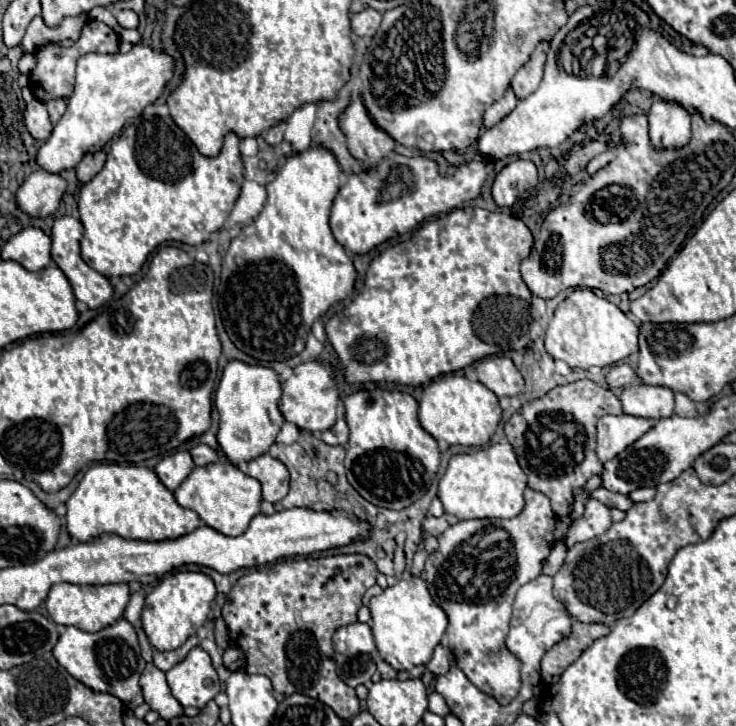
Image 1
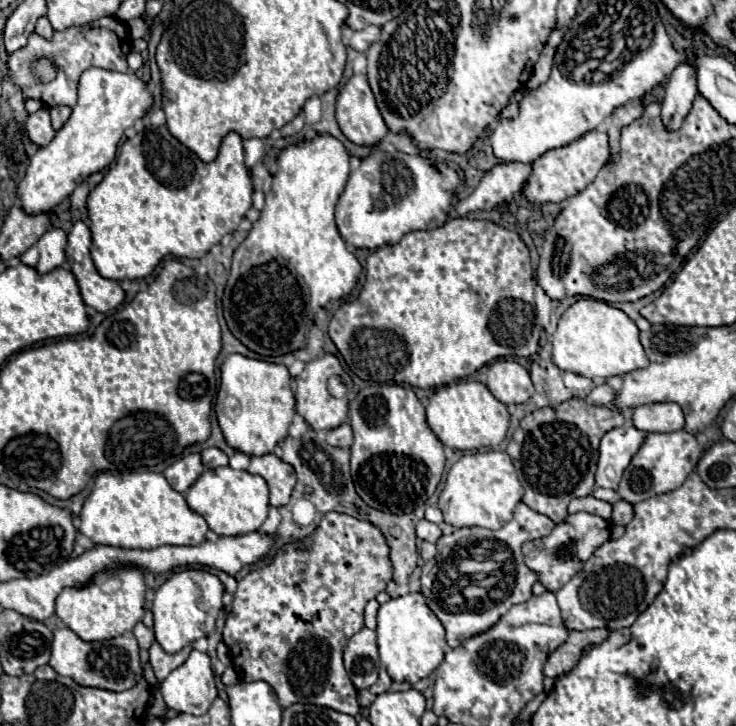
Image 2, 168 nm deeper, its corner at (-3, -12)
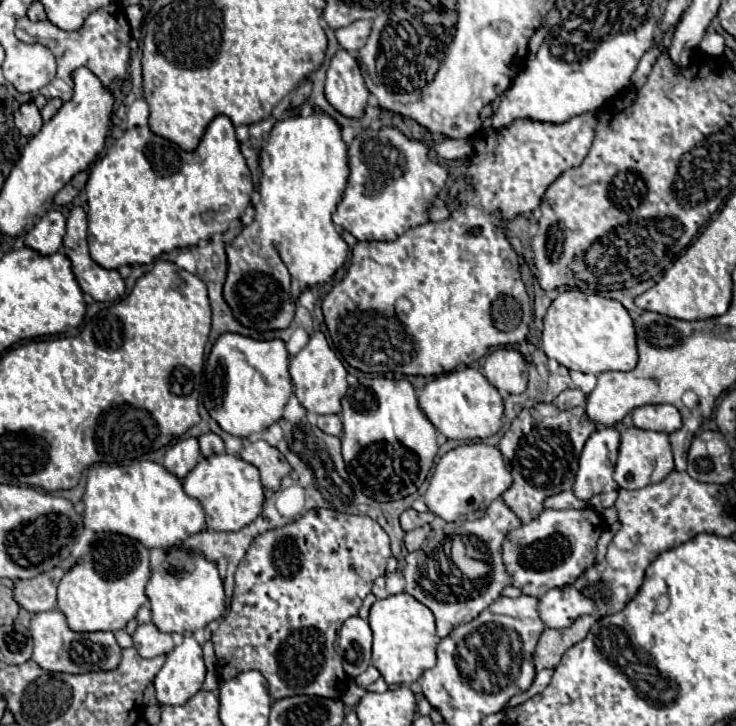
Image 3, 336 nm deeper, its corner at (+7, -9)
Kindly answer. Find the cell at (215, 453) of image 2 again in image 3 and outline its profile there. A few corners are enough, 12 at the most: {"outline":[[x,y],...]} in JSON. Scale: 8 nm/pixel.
{"outline":[[215,433],[199,437],[203,457],[223,453],[223,439]]}

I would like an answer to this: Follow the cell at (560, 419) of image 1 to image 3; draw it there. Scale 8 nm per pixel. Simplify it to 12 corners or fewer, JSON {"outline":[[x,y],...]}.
{"outline":[[583,407],[523,409],[499,441],[503,503],[529,523],[569,491],[595,423]]}

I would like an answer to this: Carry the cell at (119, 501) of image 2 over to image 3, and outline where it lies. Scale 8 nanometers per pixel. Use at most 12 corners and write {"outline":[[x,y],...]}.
{"outline":[[153,461],[91,465],[85,527],[149,549],[205,529]]}

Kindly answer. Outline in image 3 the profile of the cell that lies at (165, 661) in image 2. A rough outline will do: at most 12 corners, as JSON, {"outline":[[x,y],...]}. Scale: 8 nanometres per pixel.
{"outline":[[137,625],[133,647],[145,659],[169,653],[171,635]]}

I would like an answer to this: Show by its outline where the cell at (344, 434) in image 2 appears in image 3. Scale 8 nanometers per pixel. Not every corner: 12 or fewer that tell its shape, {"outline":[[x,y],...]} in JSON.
{"outline":[[319,415],[317,425],[329,435],[341,435],[339,415]]}

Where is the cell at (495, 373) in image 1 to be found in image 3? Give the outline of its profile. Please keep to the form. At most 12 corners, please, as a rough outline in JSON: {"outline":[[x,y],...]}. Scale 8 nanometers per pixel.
{"outline":[[511,347],[491,351],[483,375],[505,393],[527,389],[527,361]]}

